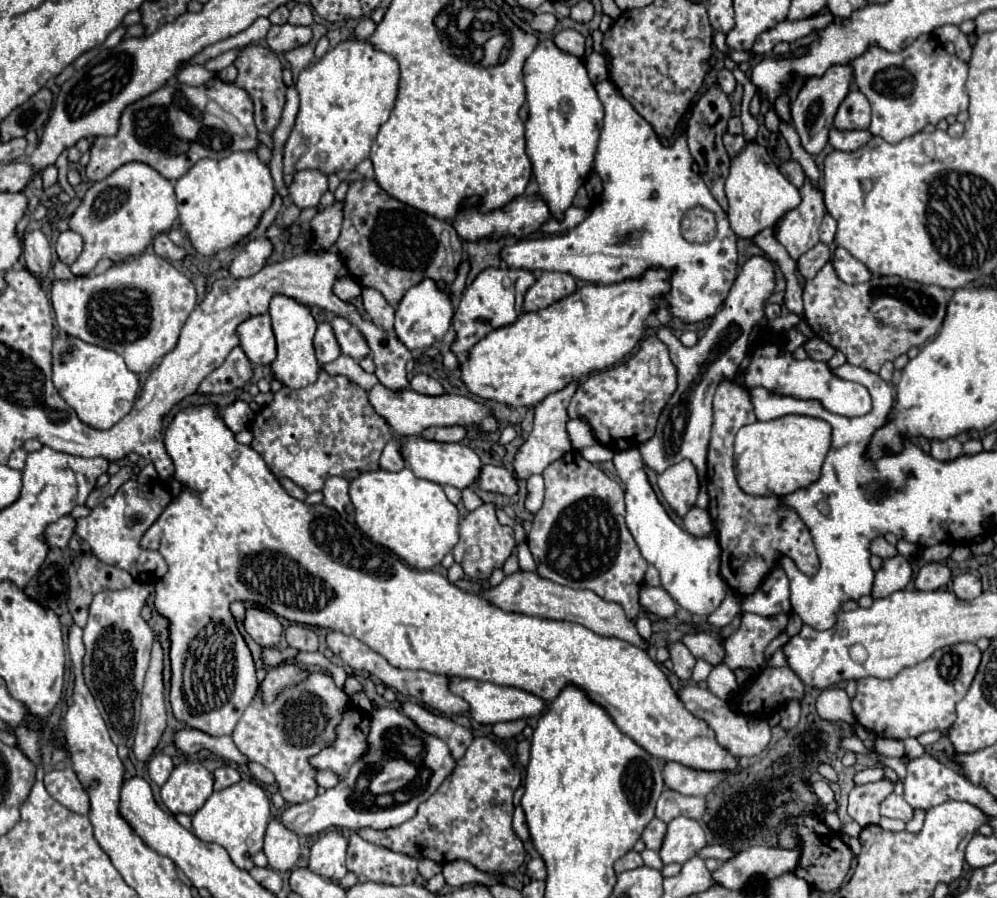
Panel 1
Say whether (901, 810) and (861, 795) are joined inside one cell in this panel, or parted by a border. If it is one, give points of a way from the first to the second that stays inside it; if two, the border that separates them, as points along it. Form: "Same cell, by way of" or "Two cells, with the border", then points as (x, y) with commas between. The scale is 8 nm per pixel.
Two cells, with the border (881, 817), (880, 804), (894, 791)

